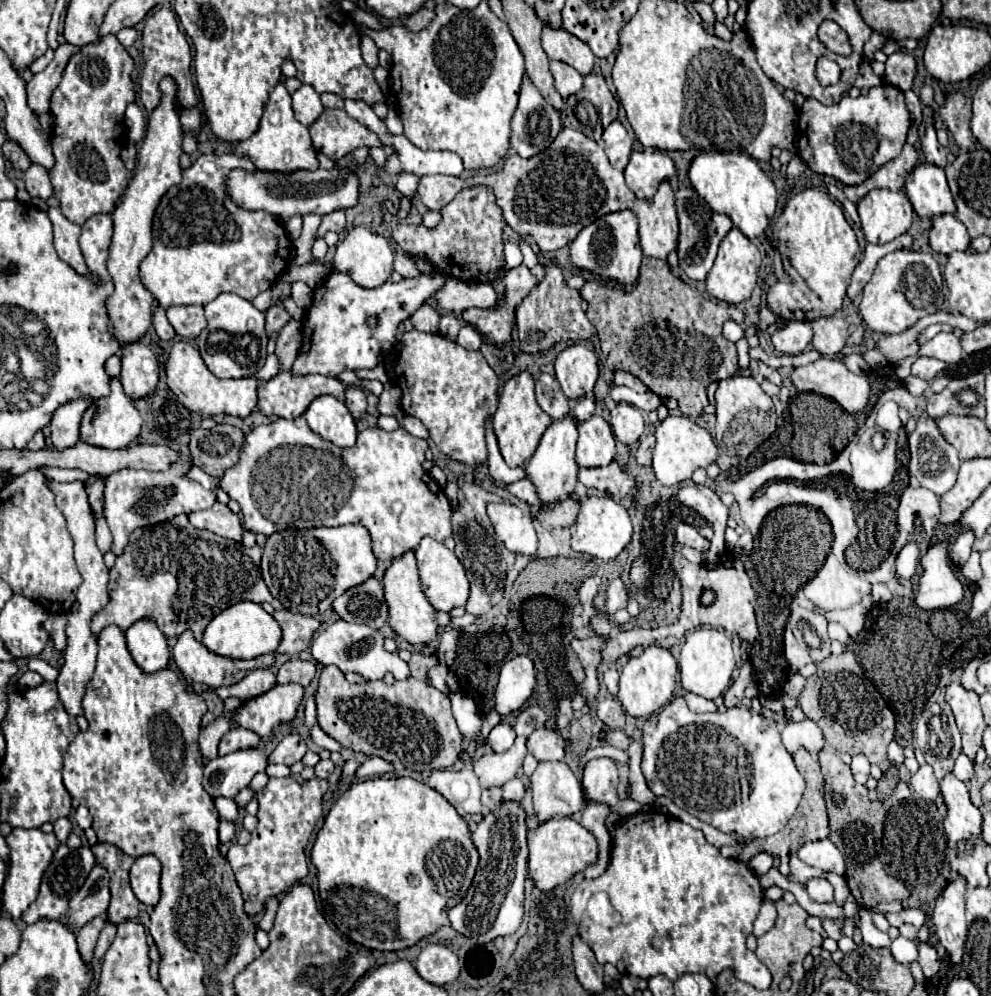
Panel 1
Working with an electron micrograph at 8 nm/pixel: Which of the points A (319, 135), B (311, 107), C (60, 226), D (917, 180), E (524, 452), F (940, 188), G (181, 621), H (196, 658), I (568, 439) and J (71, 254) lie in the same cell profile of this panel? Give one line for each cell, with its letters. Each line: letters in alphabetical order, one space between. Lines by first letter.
A
B
C J
D F
E
G
H
I

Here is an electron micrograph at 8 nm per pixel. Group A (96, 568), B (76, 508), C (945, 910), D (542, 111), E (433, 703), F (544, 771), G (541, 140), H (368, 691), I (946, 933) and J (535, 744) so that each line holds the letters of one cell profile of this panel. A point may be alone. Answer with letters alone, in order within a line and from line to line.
A B
C I
D G
E H
F
J

